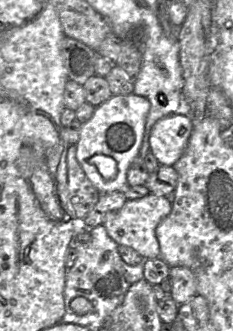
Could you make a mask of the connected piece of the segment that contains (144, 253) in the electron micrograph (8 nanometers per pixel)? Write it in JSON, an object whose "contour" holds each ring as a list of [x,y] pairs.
{"contour":[[[152,193],[134,200],[127,199],[119,210],[107,213],[103,226],[108,236],[118,245],[134,249],[144,259],[157,258],[160,248],[155,229],[159,222],[170,213],[171,207],[172,204],[165,196]]]}

